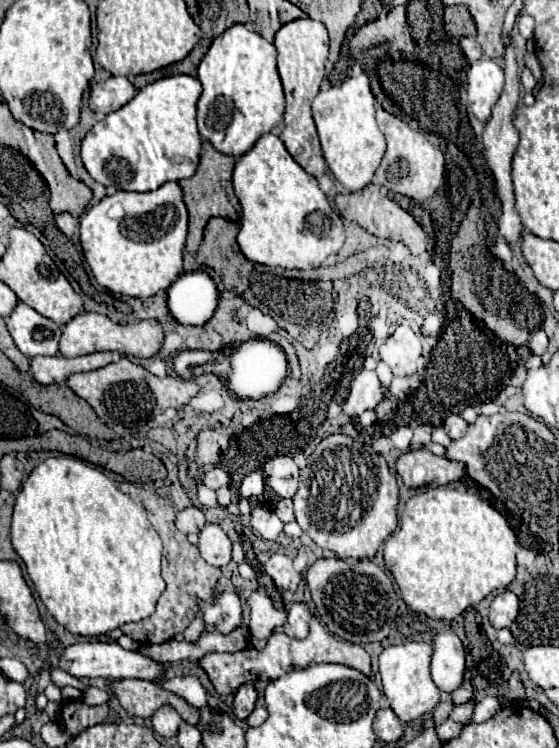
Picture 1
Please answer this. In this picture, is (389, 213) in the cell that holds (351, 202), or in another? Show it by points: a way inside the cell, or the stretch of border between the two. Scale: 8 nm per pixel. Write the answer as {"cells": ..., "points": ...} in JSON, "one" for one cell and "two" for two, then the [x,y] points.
{"cells":"one","points":[[370,212]]}

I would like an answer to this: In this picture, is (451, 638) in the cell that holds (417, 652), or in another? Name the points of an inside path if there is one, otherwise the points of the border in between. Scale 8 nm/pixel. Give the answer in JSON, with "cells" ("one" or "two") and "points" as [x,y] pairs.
{"cells":"two","points":[[431,643],[433,654],[430,674],[435,685],[443,694]]}

